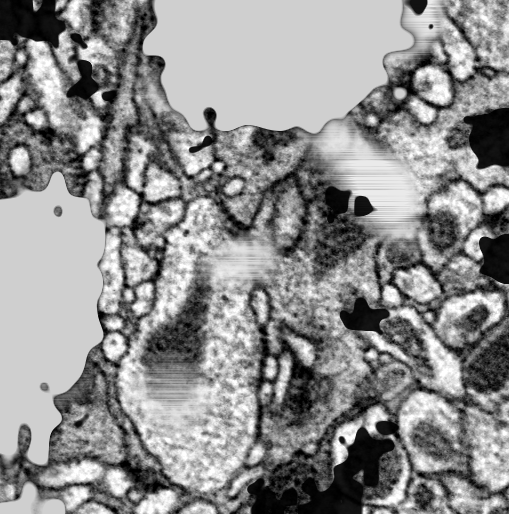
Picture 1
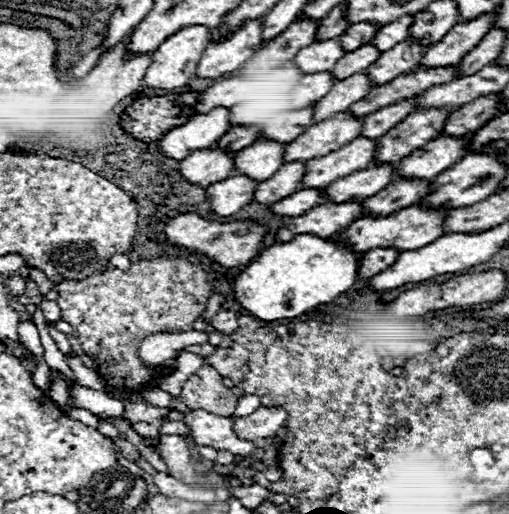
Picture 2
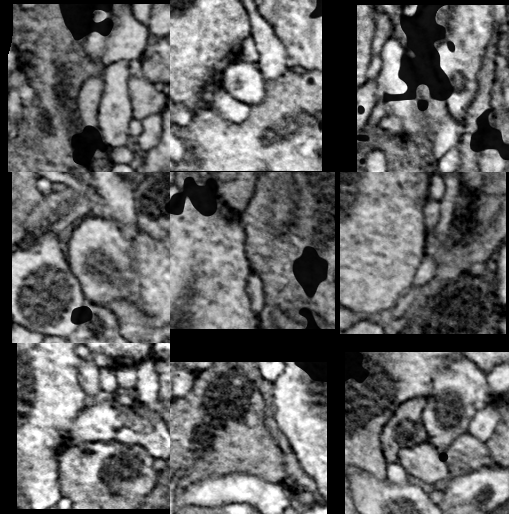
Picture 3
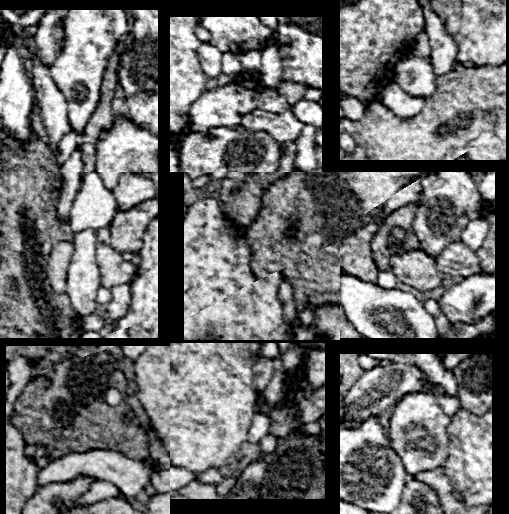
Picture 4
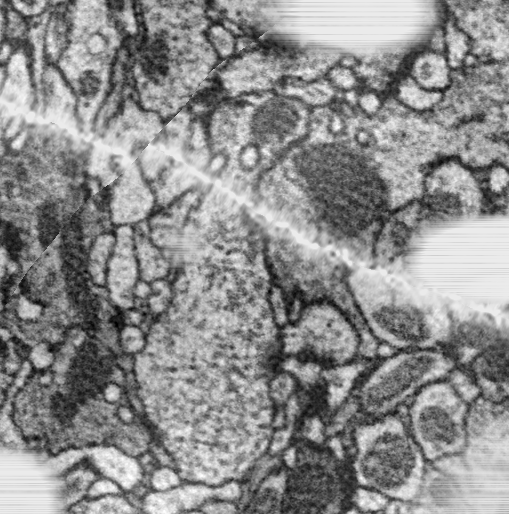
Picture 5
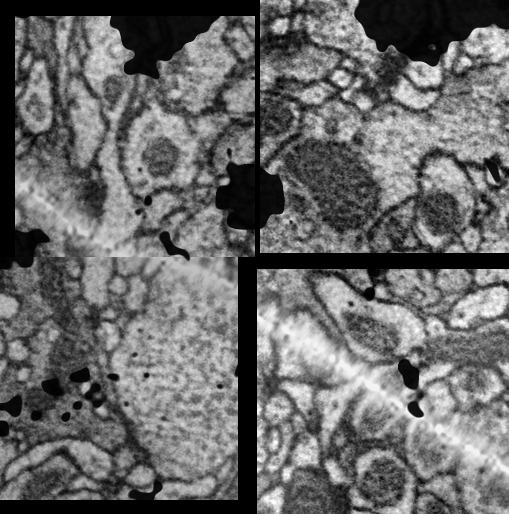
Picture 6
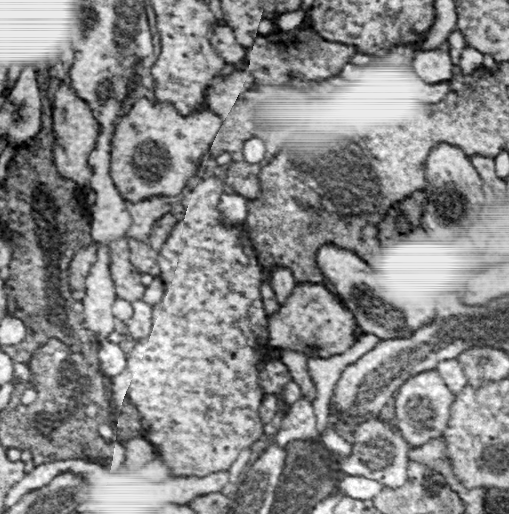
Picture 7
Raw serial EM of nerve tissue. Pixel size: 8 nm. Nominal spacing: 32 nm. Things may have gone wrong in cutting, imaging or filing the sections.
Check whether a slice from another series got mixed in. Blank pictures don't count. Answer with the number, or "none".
2

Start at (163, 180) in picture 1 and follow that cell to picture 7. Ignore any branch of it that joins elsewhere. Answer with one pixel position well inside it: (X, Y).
(144, 213)

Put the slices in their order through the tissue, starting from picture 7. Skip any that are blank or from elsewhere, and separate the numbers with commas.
7, 6, 5, 4, 3, 1

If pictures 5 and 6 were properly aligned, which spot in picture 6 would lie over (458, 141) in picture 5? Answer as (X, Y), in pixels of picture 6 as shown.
(453, 142)

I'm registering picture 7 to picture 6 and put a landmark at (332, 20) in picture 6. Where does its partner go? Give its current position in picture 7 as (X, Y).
(341, 16)

